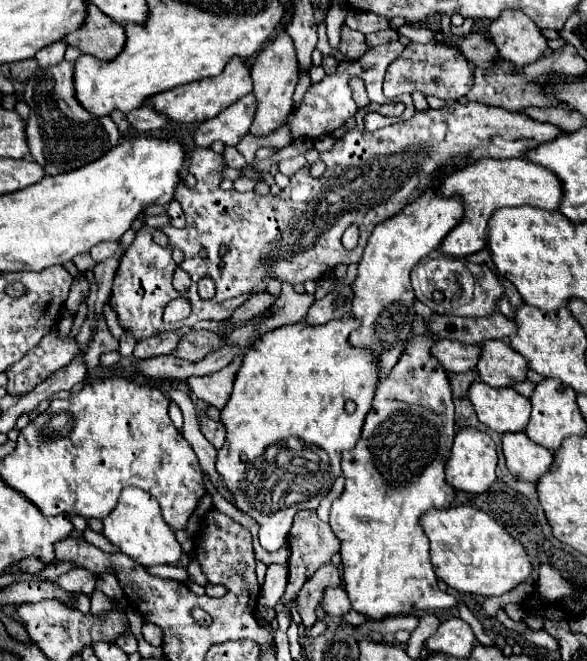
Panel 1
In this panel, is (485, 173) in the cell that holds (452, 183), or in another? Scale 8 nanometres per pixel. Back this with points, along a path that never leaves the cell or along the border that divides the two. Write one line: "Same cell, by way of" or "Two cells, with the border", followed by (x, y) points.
Same cell, by way of (468, 175)

